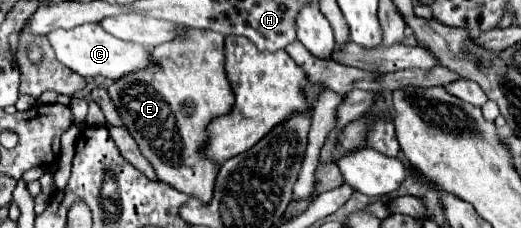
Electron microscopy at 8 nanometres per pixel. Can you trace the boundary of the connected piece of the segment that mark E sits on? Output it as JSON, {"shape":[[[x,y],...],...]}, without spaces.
{"shape":[[[193,30],[187,44],[183,44],[183,40],[173,40],[171,44],[153,48],[151,54],[155,56],[159,68],[151,68],[151,72],[137,72],[135,76],[125,76],[123,80],[117,80],[113,86],[109,86],[109,96],[117,104],[125,128],[137,140],[143,156],[153,164],[159,180],[205,204],[213,198],[215,178],[219,172],[219,162],[203,156],[203,148],[207,144],[207,124],[219,116],[229,114],[235,104],[235,94],[225,76],[223,44],[225,38],[217,32]]]}

